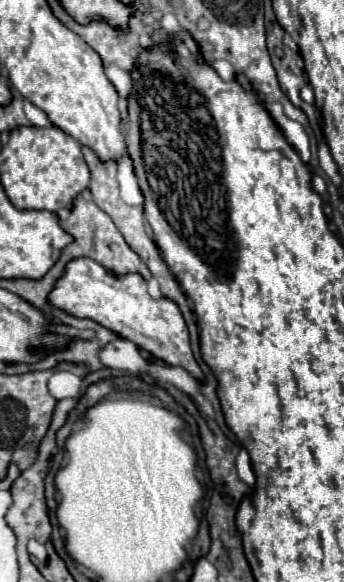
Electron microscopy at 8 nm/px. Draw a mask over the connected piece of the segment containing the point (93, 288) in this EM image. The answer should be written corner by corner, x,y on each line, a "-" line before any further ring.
74,258
66,264
64,268
64,274
56,280
54,288
50,290
48,294
48,304
70,314
70,316
76,316
76,318
90,318
94,322
98,322
100,326
116,332
118,336
134,342
138,348
150,352
154,358
170,364
170,366
178,366
178,368
184,368
194,380
198,382
204,382
204,372
202,368
198,366
194,354
192,354
192,348
190,348
190,338
188,338
188,328
186,328
186,322
182,318
182,312
178,308
176,302
172,302
170,298
166,296
160,296
160,298
152,298
146,290
146,280
138,274
138,272
128,272
128,274
112,274
108,270
104,270
98,262
94,262
92,258

